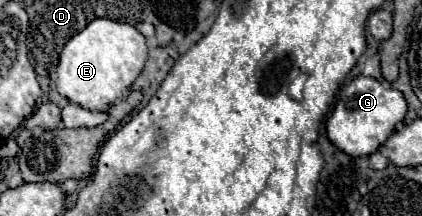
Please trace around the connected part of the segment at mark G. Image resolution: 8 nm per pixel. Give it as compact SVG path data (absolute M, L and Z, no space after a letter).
M358 76L348 86L344 86L338 94L338 104L334 106L334 112L326 120L326 136L338 150L342 150L348 156L370 156L378 150L378 144L394 132L394 126L404 120L406 116L406 100L402 92L394 88L386 88L376 78Z

